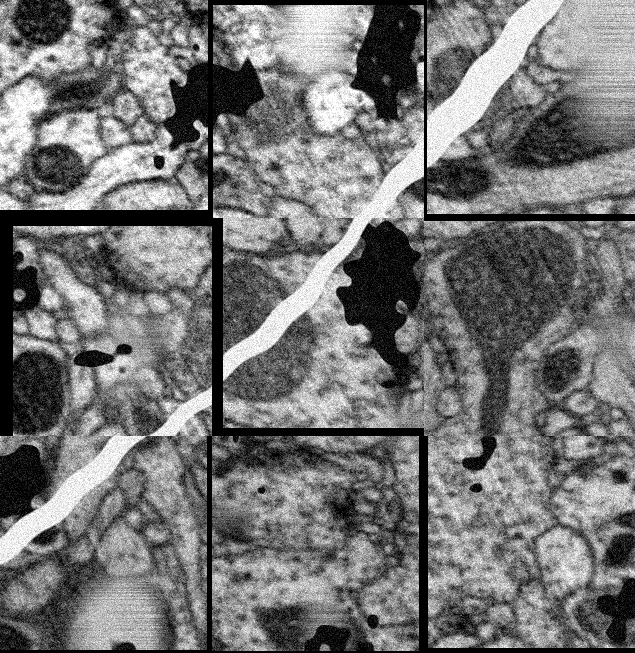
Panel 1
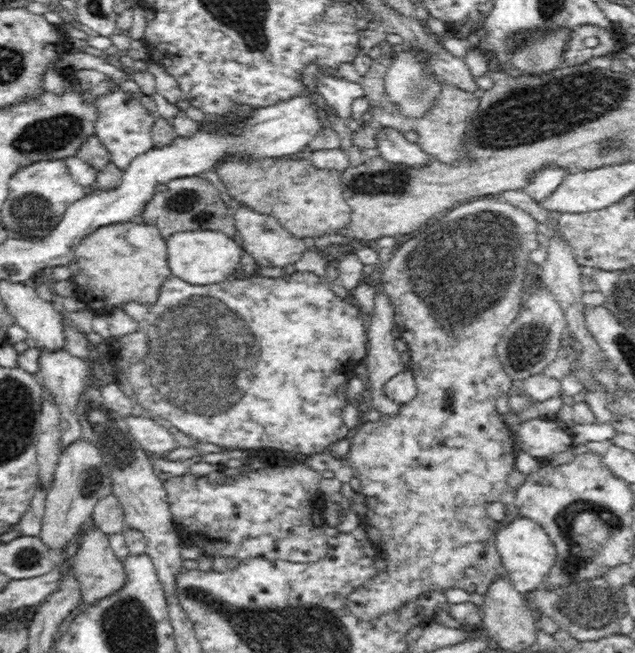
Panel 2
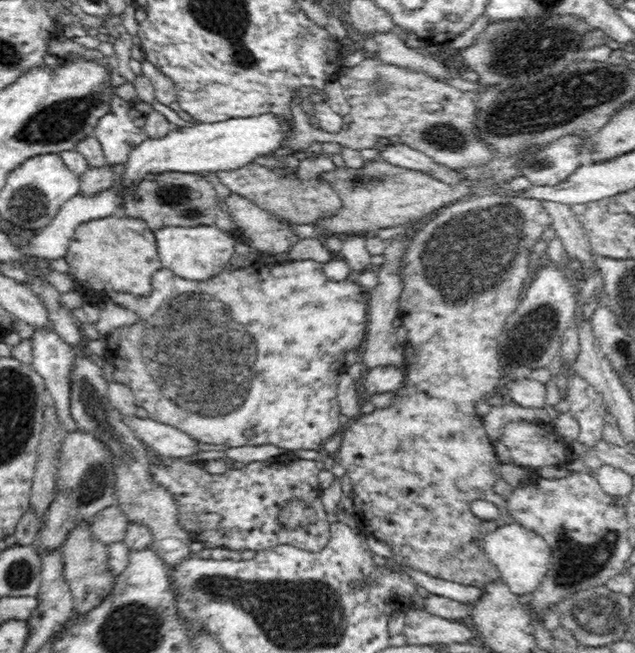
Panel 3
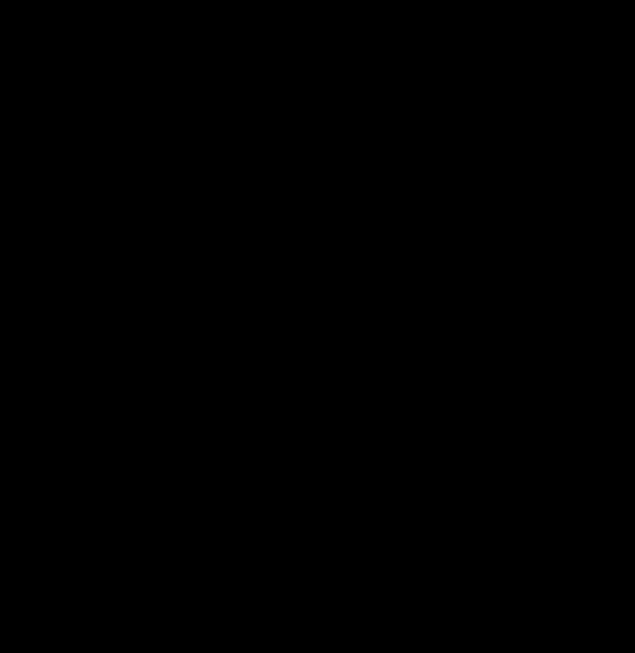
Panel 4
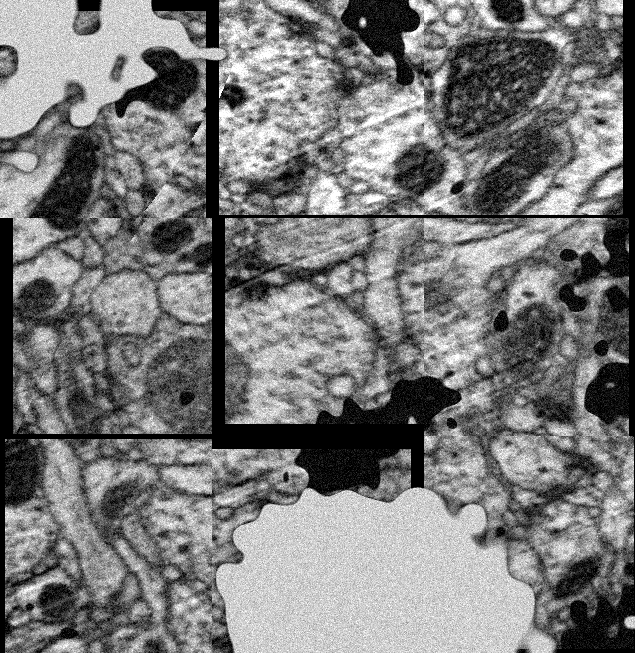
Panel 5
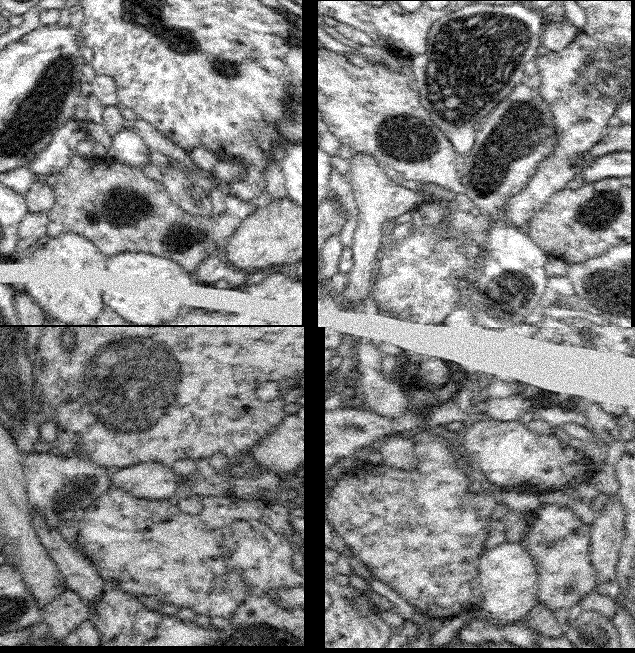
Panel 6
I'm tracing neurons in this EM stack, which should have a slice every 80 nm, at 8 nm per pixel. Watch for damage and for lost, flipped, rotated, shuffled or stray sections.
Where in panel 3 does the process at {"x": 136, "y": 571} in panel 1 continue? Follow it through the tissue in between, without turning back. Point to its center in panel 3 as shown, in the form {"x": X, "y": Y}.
{"x": 85, "y": 562}

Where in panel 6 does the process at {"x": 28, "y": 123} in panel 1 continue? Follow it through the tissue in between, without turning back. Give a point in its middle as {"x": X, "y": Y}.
{"x": 8, "y": 110}

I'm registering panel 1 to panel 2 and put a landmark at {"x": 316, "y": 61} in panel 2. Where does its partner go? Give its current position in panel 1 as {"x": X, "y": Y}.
{"x": 349, "y": 39}

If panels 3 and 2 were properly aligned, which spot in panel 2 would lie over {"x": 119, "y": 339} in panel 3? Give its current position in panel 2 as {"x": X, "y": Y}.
{"x": 118, "y": 341}

